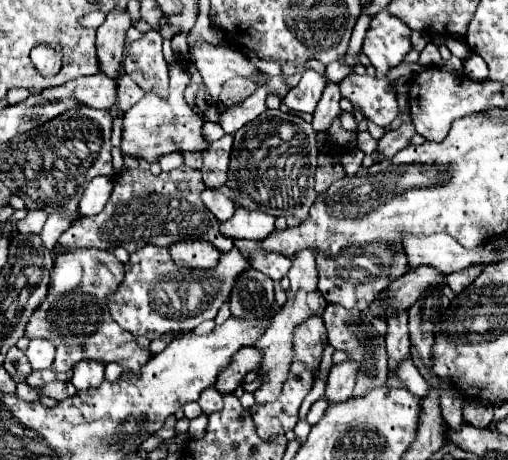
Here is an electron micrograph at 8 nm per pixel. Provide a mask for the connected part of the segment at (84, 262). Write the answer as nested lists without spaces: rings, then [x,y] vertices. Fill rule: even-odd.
[[[79,248],[79,250],[61,252],[55,256],[47,298],[27,322],[25,336],[29,340],[33,338],[51,340],[57,348],[57,356],[47,370],[41,370],[41,372],[33,370],[25,378],[29,386],[43,388],[53,380],[69,382],[75,370],[75,364],[83,360],[103,362],[103,366],[117,362],[125,372],[131,372],[131,374],[139,374],[139,370],[151,360],[151,352],[135,346],[135,336],[123,330],[111,318],[109,306],[107,306],[107,298],[123,282],[123,274],[125,274],[123,264],[109,250]]]

